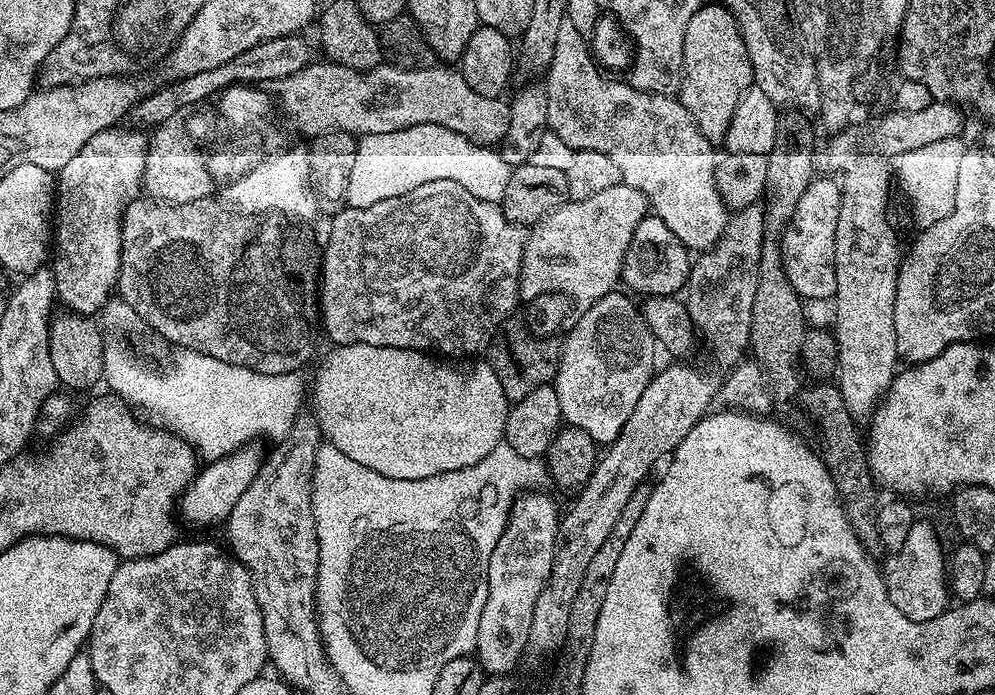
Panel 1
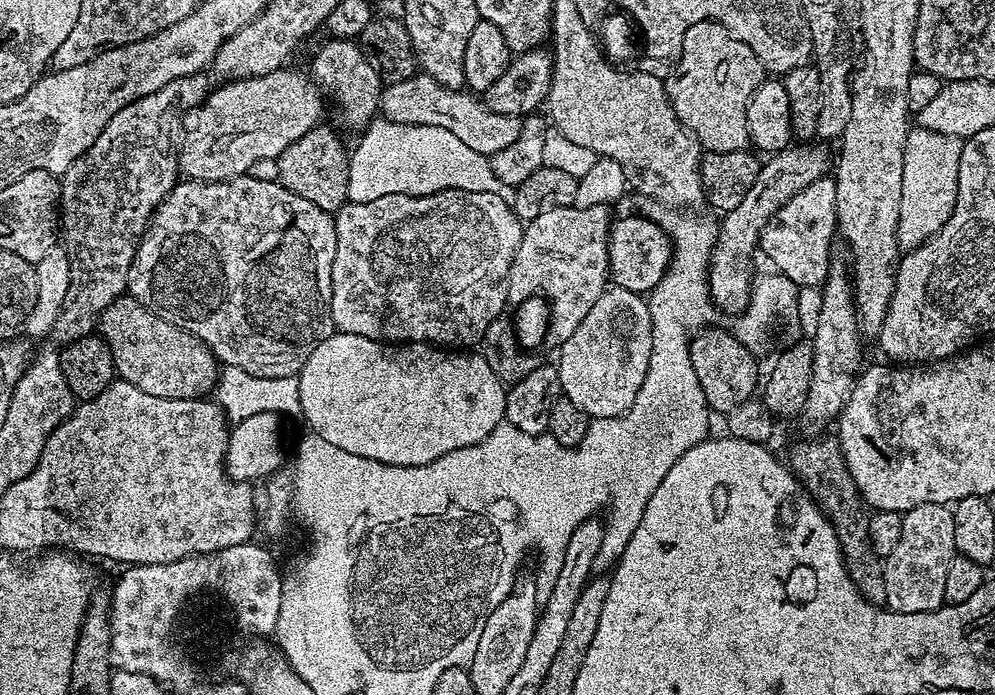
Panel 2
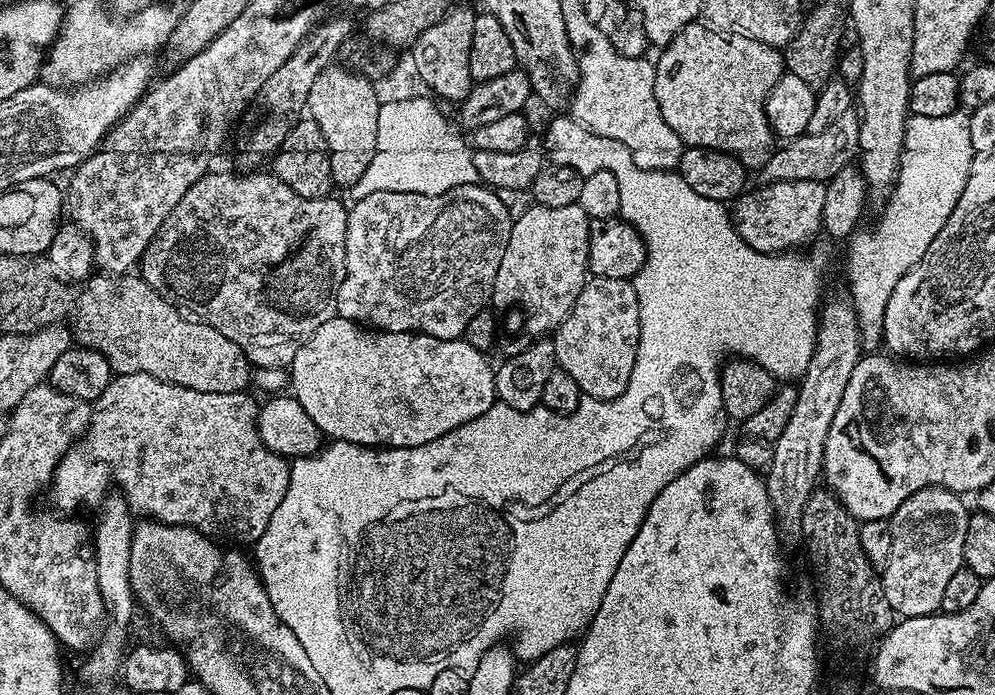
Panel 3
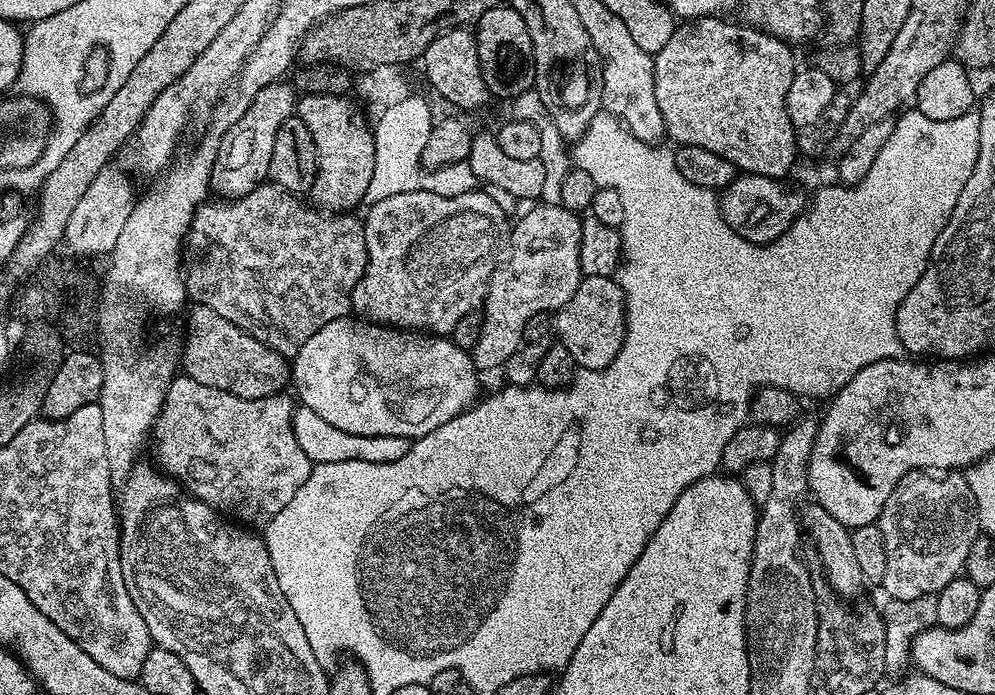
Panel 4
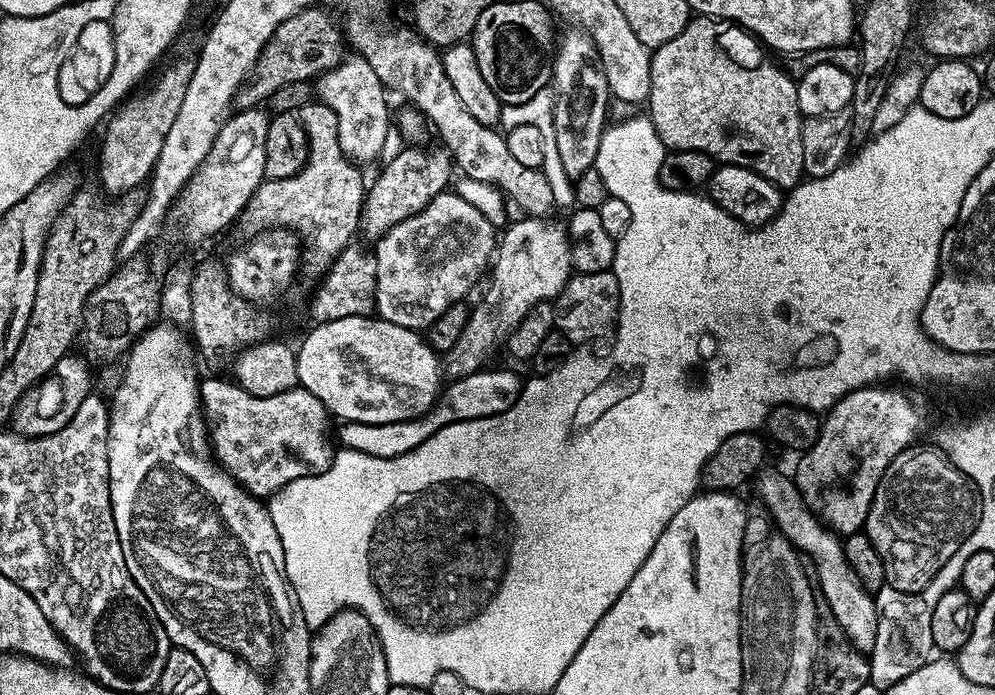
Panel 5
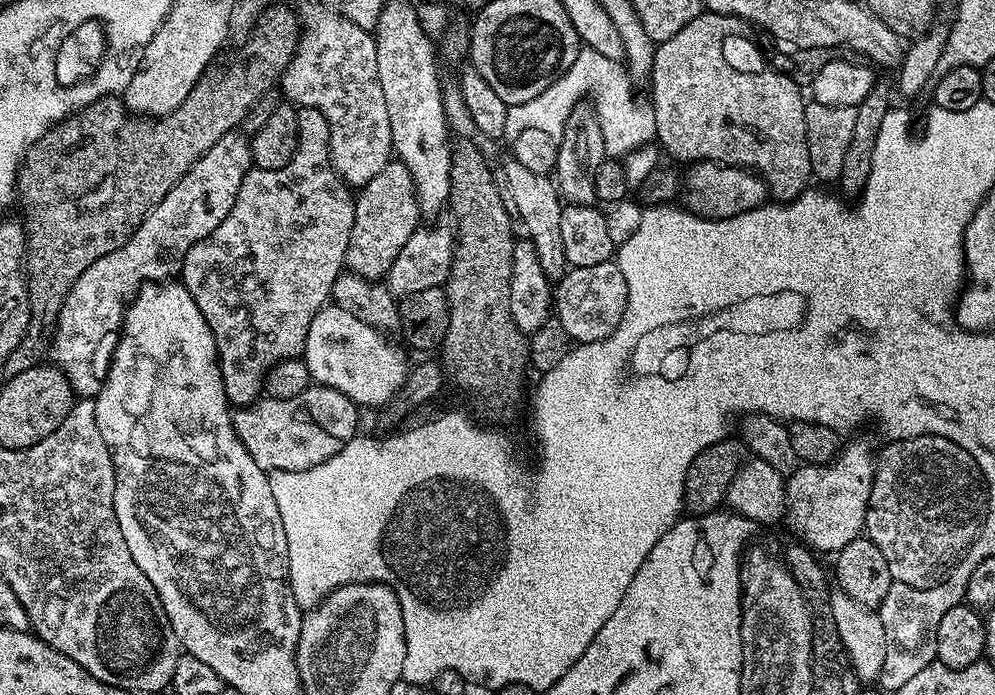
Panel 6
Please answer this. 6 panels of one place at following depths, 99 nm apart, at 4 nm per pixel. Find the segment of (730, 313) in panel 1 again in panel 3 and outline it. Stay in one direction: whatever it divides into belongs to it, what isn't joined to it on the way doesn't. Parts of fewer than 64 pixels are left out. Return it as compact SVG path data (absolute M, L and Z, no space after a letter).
M849 110L837 118L831 126L826 126L822 134L802 135L796 140L781 143L775 149L770 162L759 169L758 176L769 184L786 182L806 182L807 180L819 180L827 182L838 174L847 164L857 159L860 150L860 117L855 111Z

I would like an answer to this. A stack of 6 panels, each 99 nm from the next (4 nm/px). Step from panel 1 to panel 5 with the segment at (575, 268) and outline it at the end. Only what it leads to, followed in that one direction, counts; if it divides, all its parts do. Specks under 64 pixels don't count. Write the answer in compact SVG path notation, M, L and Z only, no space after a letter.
M524 216L514 224L509 223L501 233L497 243L497 250L490 268L490 286L486 290L484 302L469 315L469 322L463 328L458 340L442 356L442 370L449 379L466 377L481 371L487 365L487 358L511 336L513 329L519 327L526 314L540 303L554 300L571 280L574 269L572 267L572 245L569 242L567 227L560 221L545 217Z

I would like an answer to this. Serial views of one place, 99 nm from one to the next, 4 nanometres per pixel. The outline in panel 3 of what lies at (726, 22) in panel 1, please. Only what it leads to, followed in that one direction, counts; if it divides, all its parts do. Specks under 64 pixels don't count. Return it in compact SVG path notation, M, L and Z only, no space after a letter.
M697 22L687 24L661 52L664 53L661 54L660 60L657 59L655 61L656 81L654 82L654 88L656 90L656 97L658 98L658 110L662 110L662 118L666 118L666 126L670 126L670 130L674 130L674 134L678 134L678 138L684 141L687 147L713 148L719 152L725 152L727 156L738 158L743 162L744 167L749 170L759 170L763 168L764 164L770 162L774 151L774 143L772 144L774 133L770 122L766 118L764 102L770 94L770 90L778 82L778 78L783 76L786 71L781 49L771 48L770 45L758 42L754 38L728 35L723 31L717 30L715 27L709 26L707 23Z

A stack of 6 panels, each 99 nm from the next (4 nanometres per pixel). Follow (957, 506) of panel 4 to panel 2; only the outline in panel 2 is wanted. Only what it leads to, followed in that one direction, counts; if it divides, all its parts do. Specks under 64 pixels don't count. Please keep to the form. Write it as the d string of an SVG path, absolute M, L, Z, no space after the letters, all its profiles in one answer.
M927 504L914 506L914 510L902 515L902 538L898 546L883 561L884 585L886 586L886 604L891 611L918 614L933 612L944 604L946 594L946 573L950 570L950 562L958 555L954 542L954 518L952 508L946 504Z

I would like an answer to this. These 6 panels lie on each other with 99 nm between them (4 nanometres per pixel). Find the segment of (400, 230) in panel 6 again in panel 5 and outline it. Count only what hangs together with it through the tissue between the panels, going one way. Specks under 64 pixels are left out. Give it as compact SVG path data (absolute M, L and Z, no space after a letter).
M404 146L400 153L387 161L384 169L376 176L376 181L367 185L364 194L364 209L360 214L359 231L369 242L375 242L386 235L398 222L418 214L428 203L449 187L448 179L454 173L452 153L443 146Z

